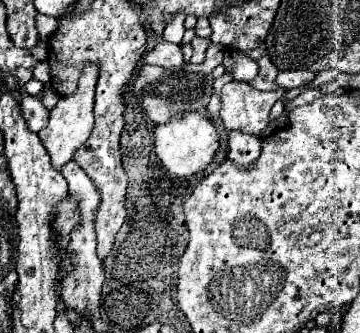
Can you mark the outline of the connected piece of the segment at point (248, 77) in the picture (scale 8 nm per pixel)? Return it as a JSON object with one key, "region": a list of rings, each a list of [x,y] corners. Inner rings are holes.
{"region":[[[226,51],[224,67],[234,79],[240,79],[240,81],[252,81],[256,79],[256,73],[258,73],[258,63],[240,51]]]}

